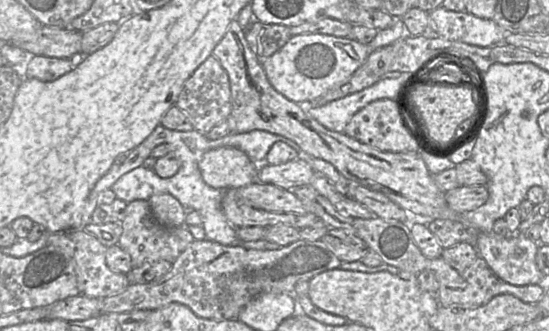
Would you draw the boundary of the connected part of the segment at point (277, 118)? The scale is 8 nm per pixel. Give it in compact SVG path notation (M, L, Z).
M236 19L232 20L212 52L229 78L232 133L264 130L286 137L295 142L302 152L331 163L345 178L382 193L417 221L425 224L437 219L465 221L464 215L448 206L445 192L434 181L421 152L381 151L344 133L327 129L308 114L310 105L290 101L273 88L244 35L245 28Z

